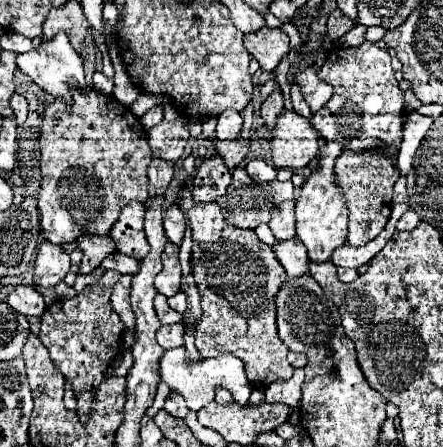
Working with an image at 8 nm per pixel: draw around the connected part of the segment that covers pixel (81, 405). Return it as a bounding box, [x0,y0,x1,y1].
[38,271,126,421]

